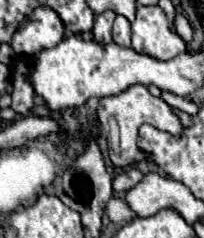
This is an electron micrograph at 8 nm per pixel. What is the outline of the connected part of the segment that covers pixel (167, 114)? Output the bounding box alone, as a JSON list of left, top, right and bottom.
[102,86,184,168]

